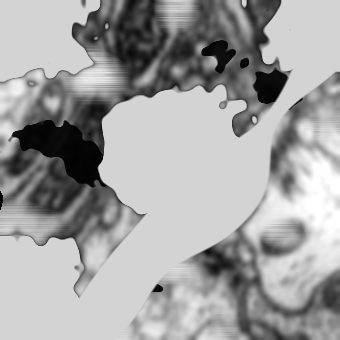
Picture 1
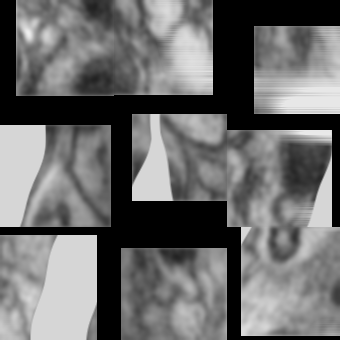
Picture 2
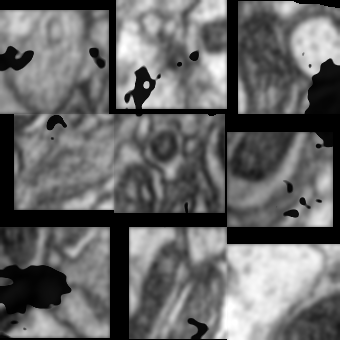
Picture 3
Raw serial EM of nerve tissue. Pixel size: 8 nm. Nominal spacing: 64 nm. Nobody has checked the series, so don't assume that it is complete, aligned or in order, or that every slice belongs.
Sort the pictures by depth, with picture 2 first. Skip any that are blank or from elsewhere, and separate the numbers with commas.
2, 1, 3

